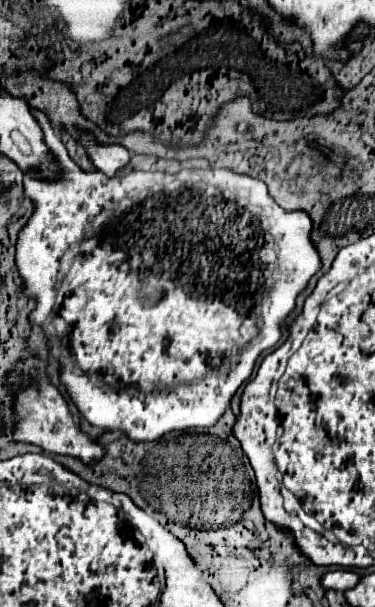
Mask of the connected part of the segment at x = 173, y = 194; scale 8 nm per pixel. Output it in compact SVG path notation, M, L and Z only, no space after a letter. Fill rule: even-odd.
M30 106L30 110L32 110L32 116L36 118L36 122L40 124L40 128L42 128L42 132L44 132L44 144L48 146L48 150L50 150L50 154L52 154L52 158L56 158L56 164L60 166L60 174L58 174L58 178L54 178L54 180L46 180L46 178L40 178L38 174L40 174L40 170L26 170L24 172L24 194L26 194L26 198L30 198L32 200L32 204L34 204L34 212L32 212L32 218L26 222L26 226L24 226L24 230L20 230L20 234L18 234L18 240L16 240L16 266L18 266L18 274L20 274L20 280L22 280L22 294L26 296L26 298L30 298L30 300L36 300L37 307L34 311L30 312L30 316L28 316L29 320L32 322L36 322L44 328L44 334L48 336L48 342L50 342L50 356L52 358L56 358L58 362L60 362L60 382L66 386L66 390L68 390L68 394L70 394L70 398L72 398L72 402L76 404L76 408L80 410L80 414L92 424L92 426L96 426L96 428L106 428L106 430L118 430L118 432L122 432L128 440L132 440L132 442L146 442L146 440L156 440L156 438L162 438L166 432L172 432L172 430L186 430L186 428L198 428L198 426L214 426L222 416L224 416L224 412L230 408L230 400L232 400L232 396L236 394L236 390L250 378L250 374L252 374L252 370L254 370L254 366L256 366L256 360L258 360L258 356L266 350L266 348L272 348L278 340L280 340L280 336L282 336L282 324L286 322L286 318L290 316L290 312L296 308L296 298L298 298L298 294L302 292L302 290L306 290L306 286L308 286L308 282L310 282L310 278L322 268L322 262L320 262L320 252L316 250L316 246L312 246L312 238L310 238L310 232L312 232L312 218L308 218L308 214L304 214L302 210L294 210L292 212L285 212L278 204L276 204L276 200L270 196L268 192L268 187L262 180L258 180L258 178L252 178L252 176L248 176L248 174L238 174L238 172L234 172L234 170L230 170L230 168L218 168L218 170L214 170L214 168L206 168L206 170L196 170L196 168L192 168L192 170L180 170L180 172L176 172L176 174L166 174L166 172L144 172L144 170L132 170L132 172L128 172L128 174L122 174L122 172L118 172L116 176L112 176L112 178L106 178L100 170L94 170L94 172L84 172L70 156L68 156L68 152L66 152L66 146L62 144L62 140L60 140L60 136L56 134L56 130L52 128L52 124L50 124L50 118L48 118L48 114L44 114L42 110L38 110L38 108L32 108ZM114 194L126 194L122 200L114 200ZM100 198L110 198L110 202L108 204L104 204L104 206L100 206L98 204L98 200ZM102 210L110 210L110 218L108 218L108 222L102 226L102 230L96 234L96 236L90 236L90 238L86 238L84 236L84 232L86 232L86 228L88 228L88 222L96 216L96 214L100 214ZM72 242L80 242L80 254L76 254L74 256L74 260L72 260L72 264L70 264L70 268L68 268L68 272L64 272L60 278L58 278L58 260L60 260L60 256L64 254L64 250L66 250L66 246L68 244L72 244Z

